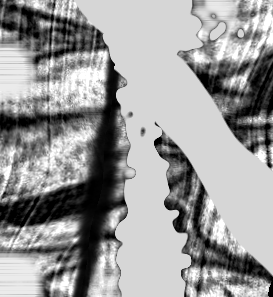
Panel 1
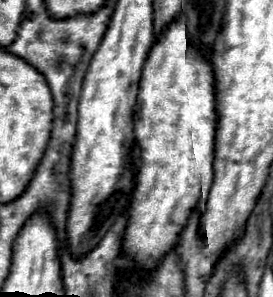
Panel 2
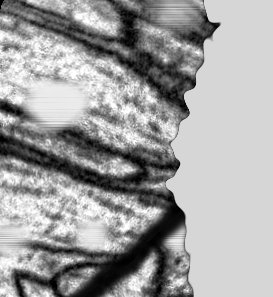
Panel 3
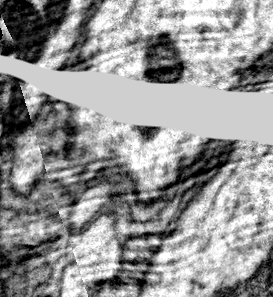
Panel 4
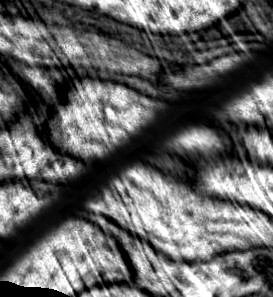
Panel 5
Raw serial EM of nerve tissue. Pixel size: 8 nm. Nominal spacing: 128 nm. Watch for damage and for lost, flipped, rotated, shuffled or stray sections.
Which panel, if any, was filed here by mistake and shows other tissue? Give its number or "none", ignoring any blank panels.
4

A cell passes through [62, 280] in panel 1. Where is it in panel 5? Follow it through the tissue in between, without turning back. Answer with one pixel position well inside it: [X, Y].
[38, 258]

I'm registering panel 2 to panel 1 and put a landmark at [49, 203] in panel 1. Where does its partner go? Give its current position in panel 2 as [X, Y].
[107, 226]

